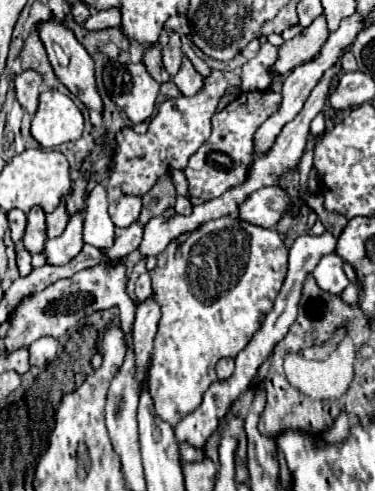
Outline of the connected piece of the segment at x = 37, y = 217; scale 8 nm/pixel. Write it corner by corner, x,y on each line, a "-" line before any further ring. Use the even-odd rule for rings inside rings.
32,208
28,212
28,226
24,230
22,244
30,254
42,252
46,242
46,224
44,224
44,210
42,208

